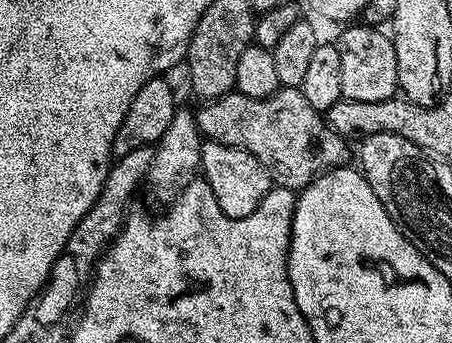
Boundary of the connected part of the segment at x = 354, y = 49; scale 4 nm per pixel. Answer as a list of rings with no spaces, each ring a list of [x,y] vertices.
[[[364,22],[345,26],[335,37],[341,60],[342,97],[355,102],[383,102],[398,95],[397,59],[392,35],[381,33],[382,29]]]

